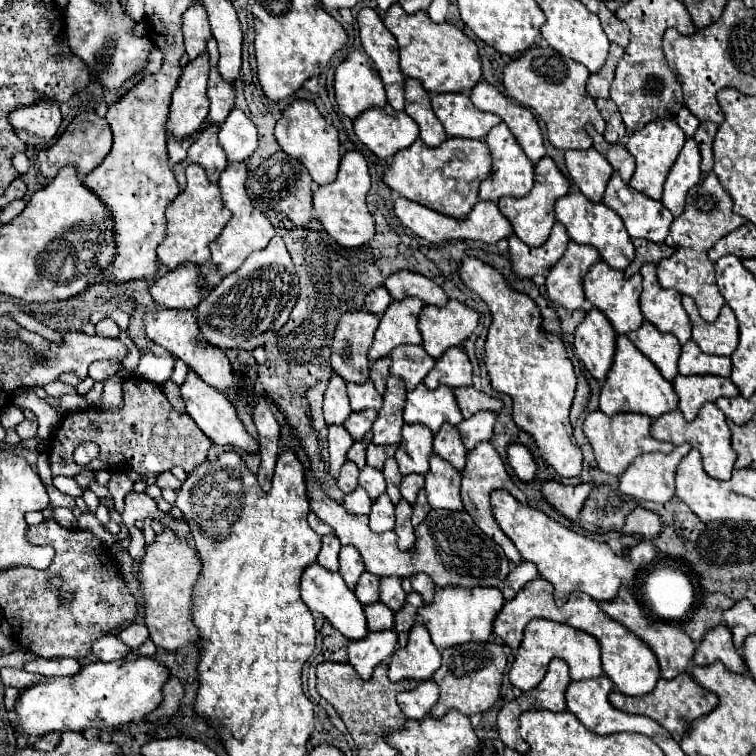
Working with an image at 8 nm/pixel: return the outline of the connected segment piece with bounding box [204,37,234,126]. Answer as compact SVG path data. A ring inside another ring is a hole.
M214 37L208 40L206 48L209 53L210 64L207 86L207 96L210 105L204 126L210 126L210 124L222 124L222 122L228 118L230 110L234 108L234 84L224 82L224 80L220 78L218 70L216 70L216 62L219 60L219 51Z

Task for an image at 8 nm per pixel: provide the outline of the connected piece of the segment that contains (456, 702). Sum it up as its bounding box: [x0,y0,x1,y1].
[430,642,506,718]

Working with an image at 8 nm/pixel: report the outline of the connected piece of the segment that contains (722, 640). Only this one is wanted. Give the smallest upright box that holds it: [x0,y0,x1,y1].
[694,626,746,674]

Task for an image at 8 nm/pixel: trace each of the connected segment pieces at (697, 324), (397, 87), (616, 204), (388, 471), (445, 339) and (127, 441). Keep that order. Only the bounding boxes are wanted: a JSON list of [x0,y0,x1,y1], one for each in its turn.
[[682,296,738,356],[358,8,404,110],[604,172,674,242],[382,456,402,504],[418,300,478,358],[50,378,212,476]]

